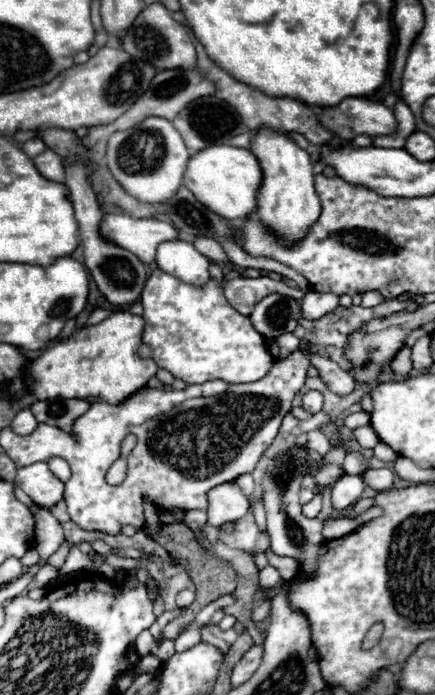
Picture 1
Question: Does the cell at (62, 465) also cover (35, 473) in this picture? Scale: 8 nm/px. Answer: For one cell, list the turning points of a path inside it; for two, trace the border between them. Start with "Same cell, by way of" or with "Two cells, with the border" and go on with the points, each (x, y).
Two cells, with the border (48, 463), (48, 466), (50, 467), (50, 470), (54, 473), (54, 476), (56, 476), (56, 478), (58, 478), (60, 482), (65, 483)

